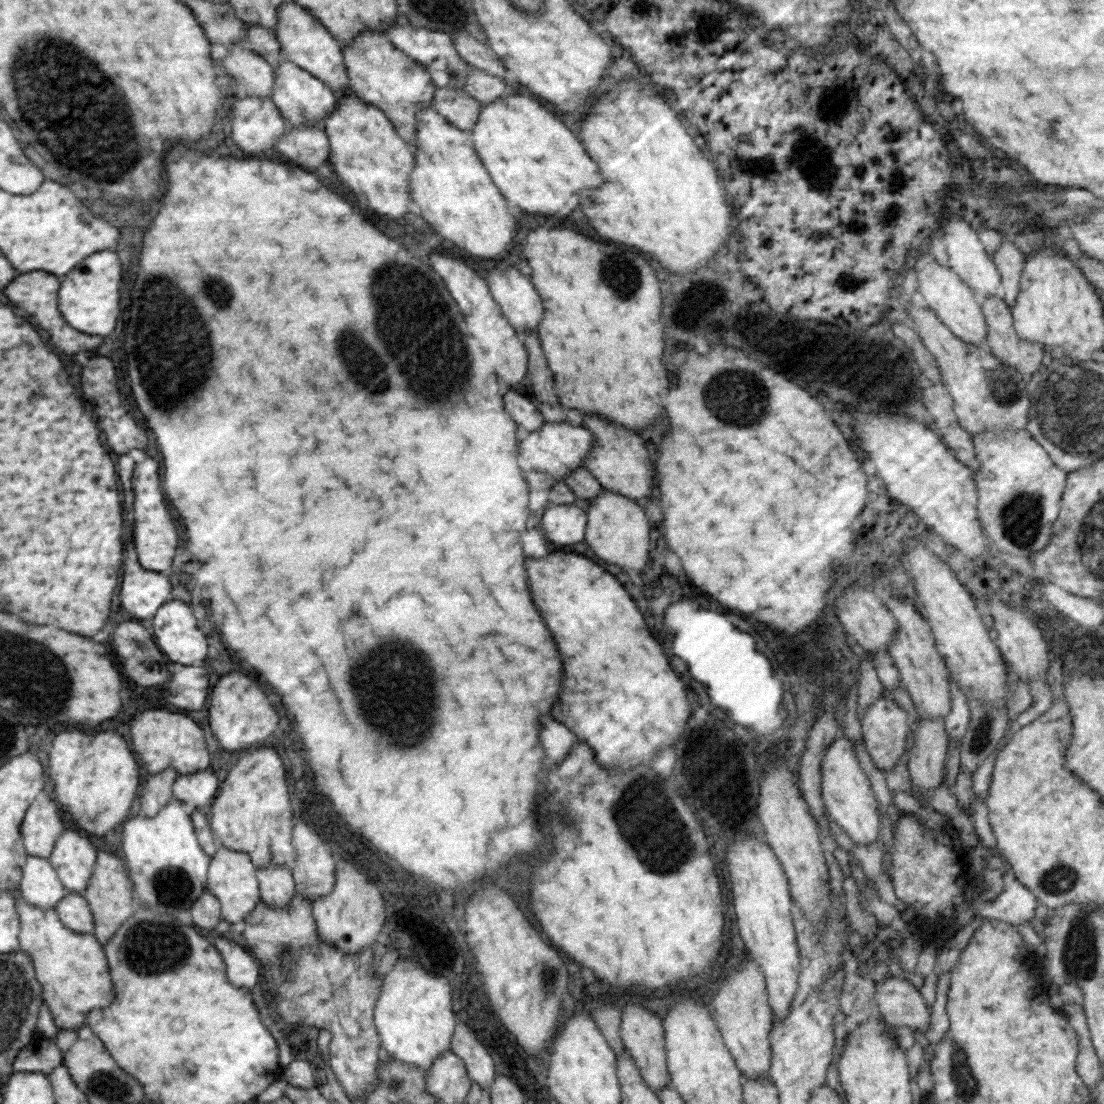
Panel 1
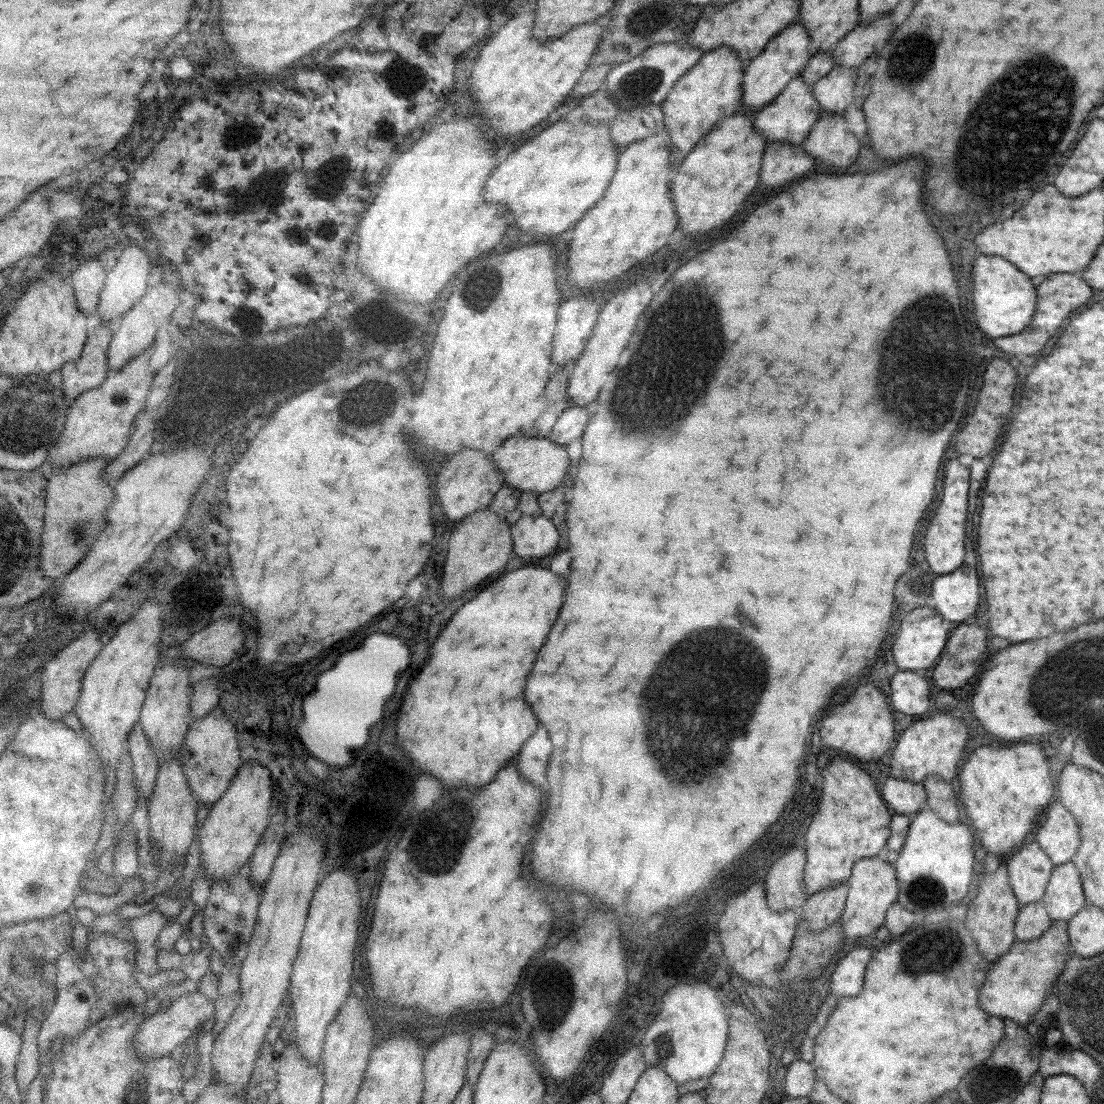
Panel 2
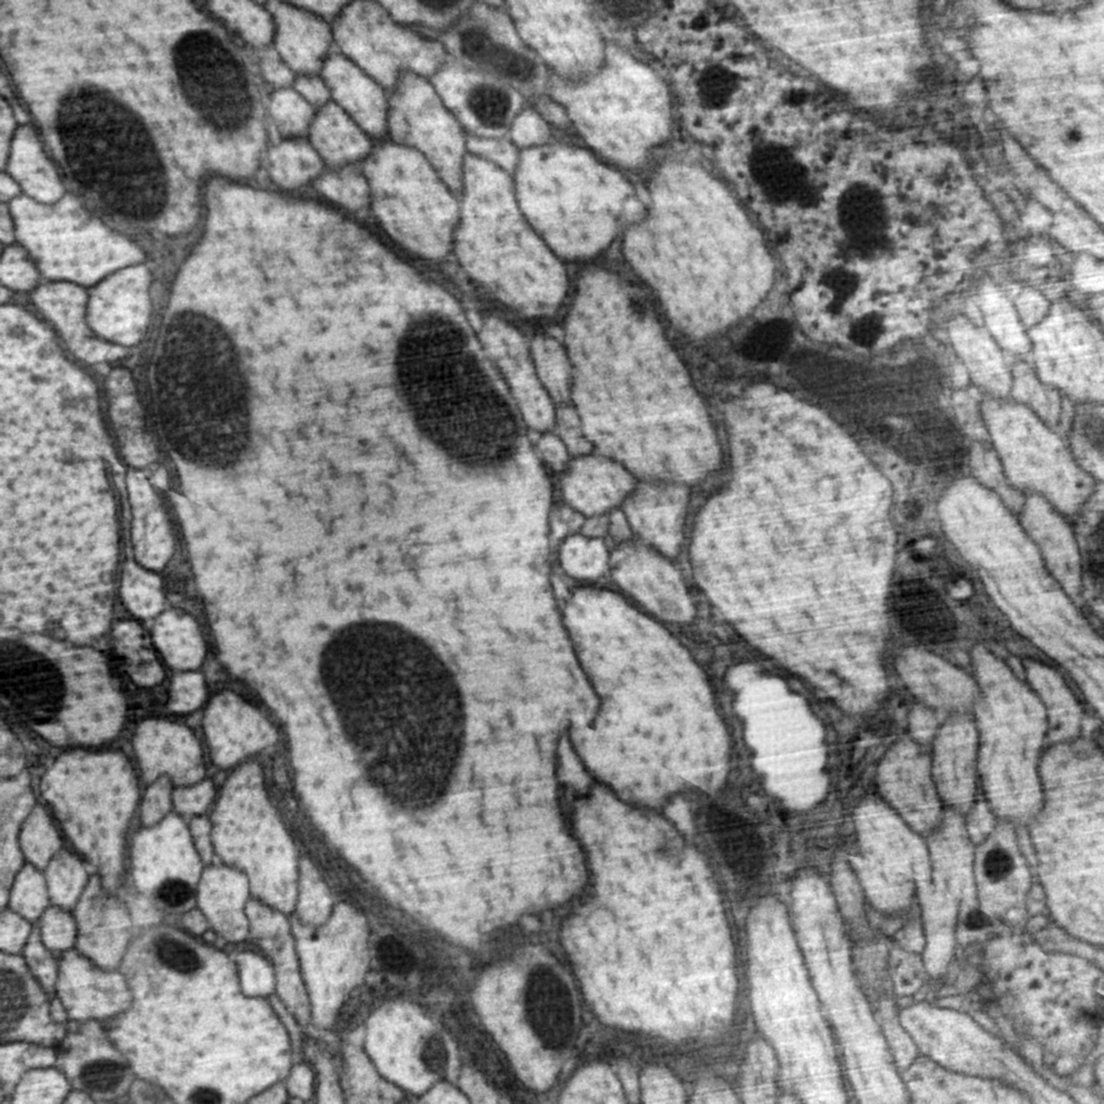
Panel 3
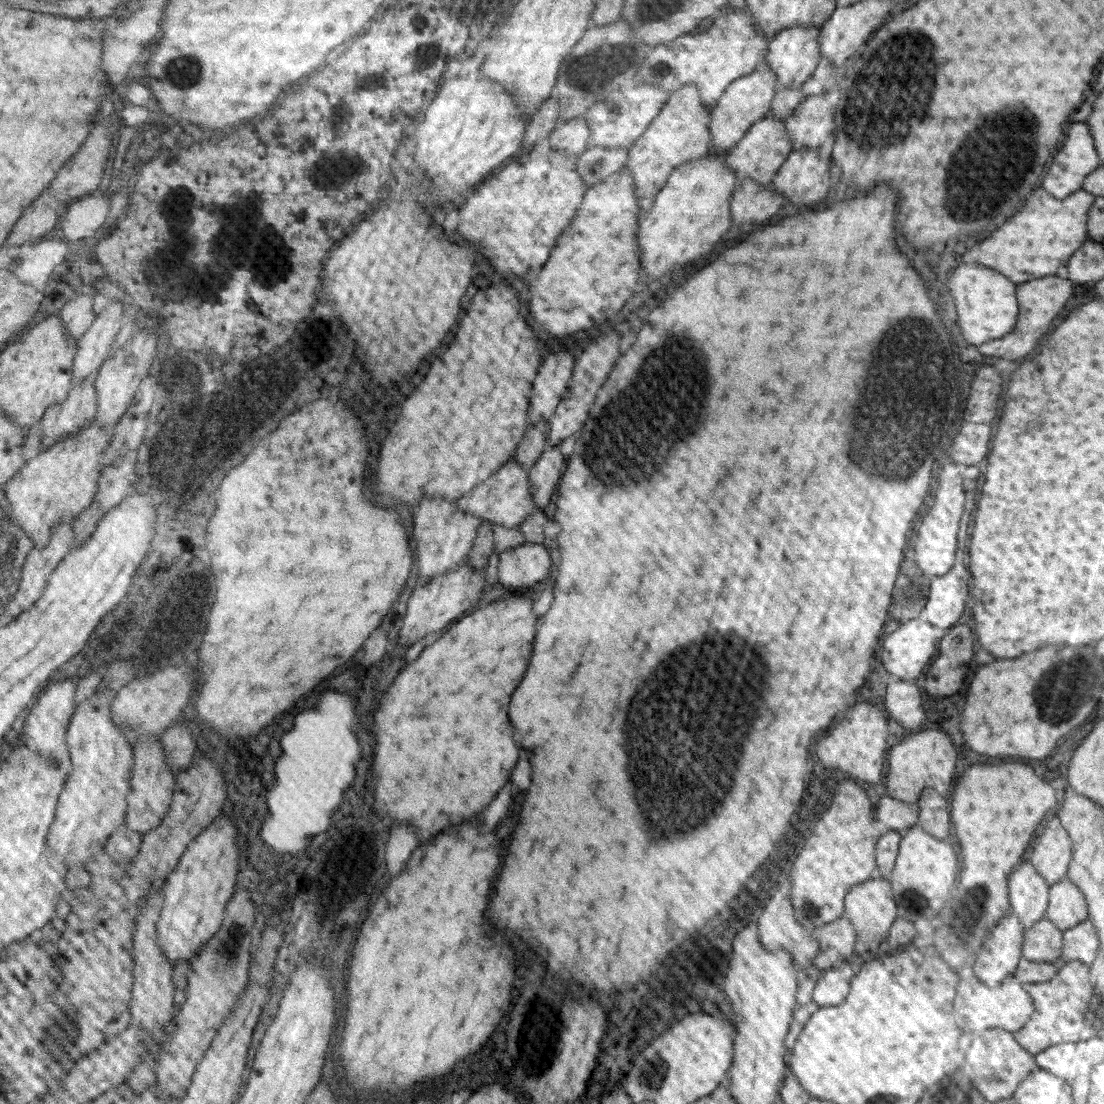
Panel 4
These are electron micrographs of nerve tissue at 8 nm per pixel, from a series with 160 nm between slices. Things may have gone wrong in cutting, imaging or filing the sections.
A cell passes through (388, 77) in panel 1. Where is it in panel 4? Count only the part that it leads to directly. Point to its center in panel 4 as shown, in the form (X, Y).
(681, 134)

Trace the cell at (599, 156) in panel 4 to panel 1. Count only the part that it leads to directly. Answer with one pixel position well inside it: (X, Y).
(459, 108)

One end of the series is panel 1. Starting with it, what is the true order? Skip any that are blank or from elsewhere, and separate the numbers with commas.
1, 2, 3, 4

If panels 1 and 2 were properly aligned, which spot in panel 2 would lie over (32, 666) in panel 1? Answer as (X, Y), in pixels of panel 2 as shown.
(1071, 666)

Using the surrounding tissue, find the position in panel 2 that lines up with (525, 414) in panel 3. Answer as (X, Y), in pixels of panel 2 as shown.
(588, 409)

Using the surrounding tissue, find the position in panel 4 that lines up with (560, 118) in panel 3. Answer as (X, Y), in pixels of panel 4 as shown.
(553, 113)

